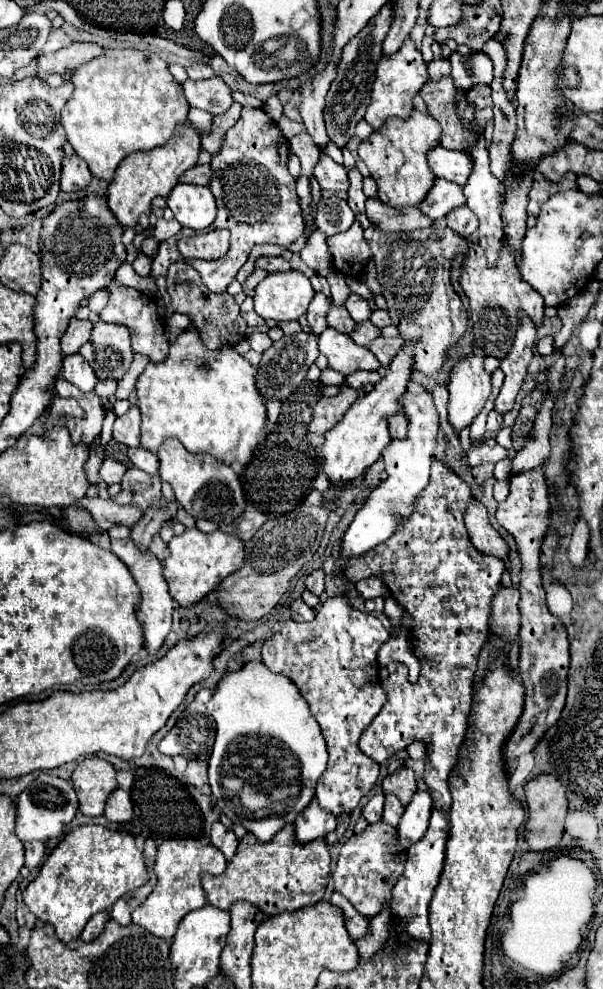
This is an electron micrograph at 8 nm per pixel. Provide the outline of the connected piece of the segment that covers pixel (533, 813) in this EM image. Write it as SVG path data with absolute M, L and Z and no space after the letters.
M538 775L536 779L526 783L524 791L528 803L528 821L522 835L528 843L528 851L536 853L536 851L556 849L564 835L564 819L568 813L568 799L562 783L558 779L552 779L552 775Z

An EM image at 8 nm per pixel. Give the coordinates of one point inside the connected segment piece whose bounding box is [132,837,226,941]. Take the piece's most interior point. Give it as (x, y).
(179, 862)

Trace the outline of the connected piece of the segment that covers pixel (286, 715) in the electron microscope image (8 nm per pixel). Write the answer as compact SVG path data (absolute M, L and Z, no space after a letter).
M248 661L242 669L226 673L208 701L208 713L218 727L208 765L212 795L226 795L226 779L240 779L264 795L280 787L280 815L234 815L234 821L242 823L246 831L252 831L260 841L270 841L272 833L286 823L294 823L296 815L314 797L316 781L328 763L320 725L296 683L286 675L272 673L262 661Z

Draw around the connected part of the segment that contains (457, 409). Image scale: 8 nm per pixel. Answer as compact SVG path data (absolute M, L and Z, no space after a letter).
M472 345L472 351L452 367L448 419L456 433L472 423L490 395L490 373L484 369L484 357L486 351Z

